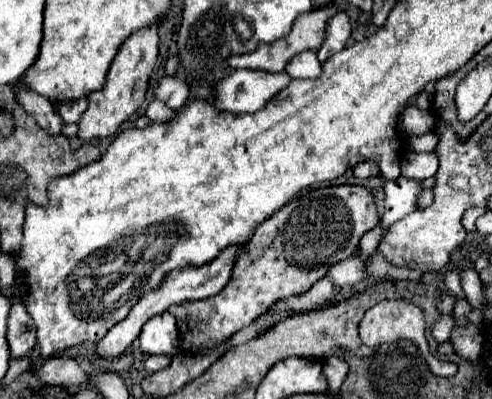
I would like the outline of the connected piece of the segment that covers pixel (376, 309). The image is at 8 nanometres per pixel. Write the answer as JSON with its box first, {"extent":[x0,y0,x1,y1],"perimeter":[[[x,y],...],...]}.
{"extent":[360,301,456,377],"perimeter":[[[380,301],[380,303],[376,303],[360,321],[360,339],[364,345],[382,345],[382,343],[394,343],[398,339],[406,339],[418,347],[418,355],[422,355],[422,359],[426,359],[430,373],[440,375],[440,377],[450,377],[456,373],[454,363],[440,361],[430,352],[428,341],[424,337],[424,311],[410,301]]]}

